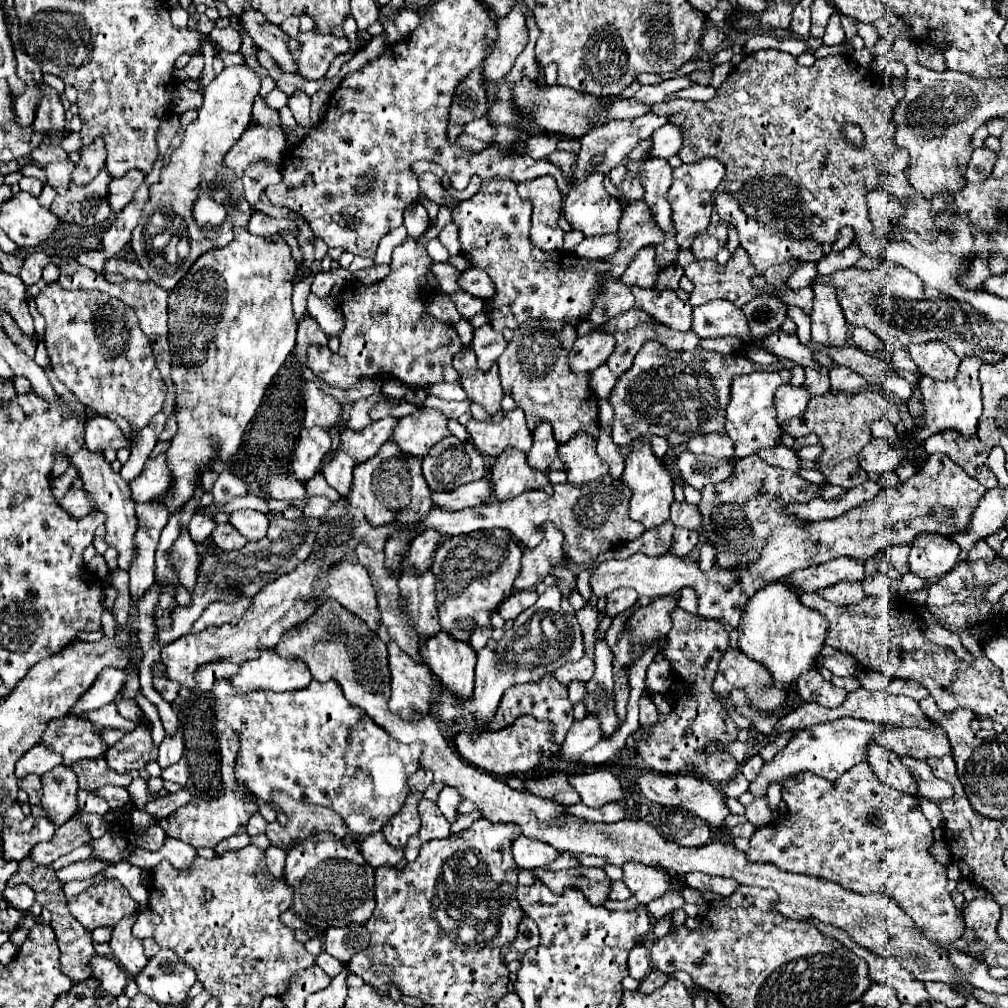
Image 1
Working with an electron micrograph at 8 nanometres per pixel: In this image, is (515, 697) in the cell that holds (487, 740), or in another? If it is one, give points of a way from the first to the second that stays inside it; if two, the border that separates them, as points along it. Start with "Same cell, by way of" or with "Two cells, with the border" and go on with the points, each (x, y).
Two cells, with the border (483, 727), (496, 731), (506, 728), (506, 726), (511, 726), (522, 716), (531, 716), (539, 721), (549, 722), (552, 725), (551, 743), (561, 746)

